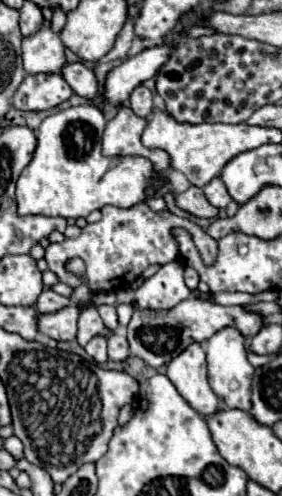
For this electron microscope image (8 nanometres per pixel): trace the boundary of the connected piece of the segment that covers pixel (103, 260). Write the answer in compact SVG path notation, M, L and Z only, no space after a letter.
M140 202L128 210L120 210L118 206L104 206L100 212L102 212L102 220L82 228L82 234L78 238L72 238L72 240L66 238L64 242L50 244L46 248L48 270L54 272L60 282L64 282L72 288L82 284L82 280L76 274L66 270L66 262L70 262L72 258L84 260L86 284L94 294L114 292L114 288L130 286L134 280L138 280L140 272L152 264L164 266L168 262L174 262L178 258L178 246L176 246L174 238L168 234L170 228L174 228L174 226L186 228L192 234L192 240L194 240L194 244L202 256L202 262L206 266L212 266L212 262L216 262L218 242L214 238L210 238L198 224L194 224L188 218L178 218L170 210L152 212L146 204Z

